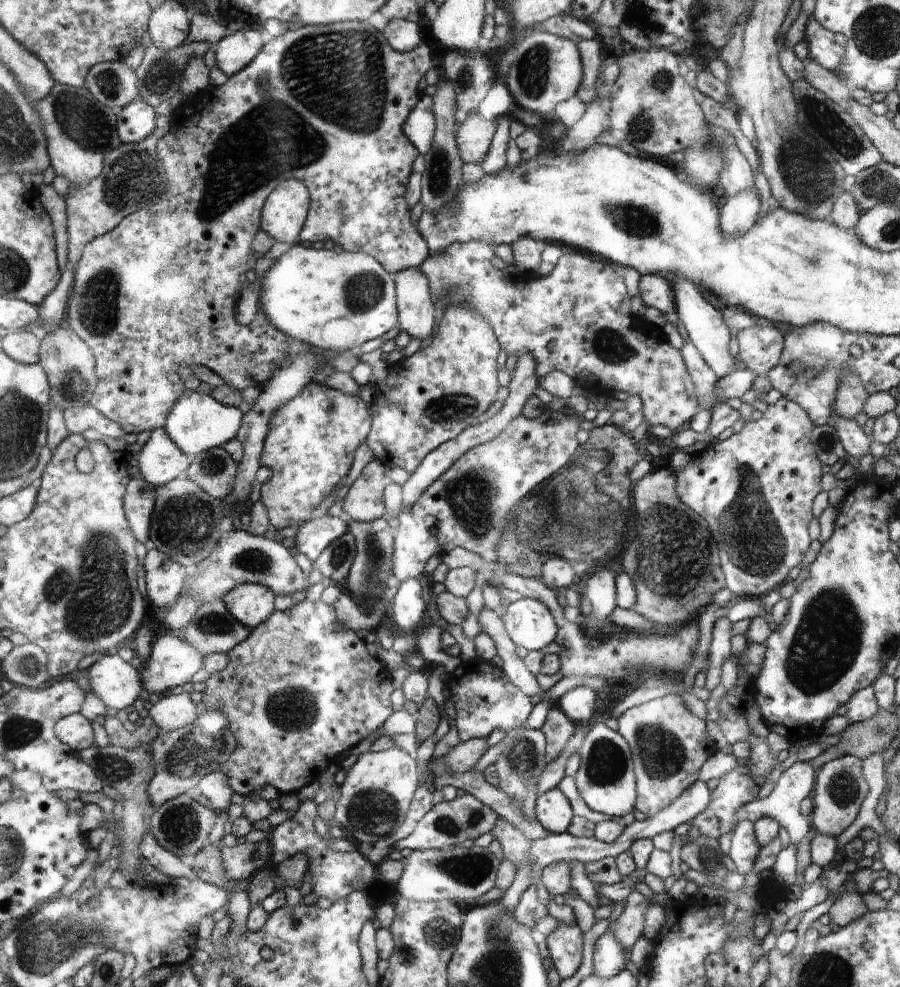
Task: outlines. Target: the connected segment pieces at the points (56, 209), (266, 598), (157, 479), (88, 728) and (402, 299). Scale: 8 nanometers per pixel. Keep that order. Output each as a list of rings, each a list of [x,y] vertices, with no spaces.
[[[44,184],[40,192],[44,195],[43,200],[48,212],[53,216],[54,228],[56,228],[58,236],[58,252],[59,260],[62,265],[62,272],[67,268],[66,264],[70,262],[68,254],[70,252],[70,234],[68,228],[70,228],[70,218],[68,218],[67,209],[67,197],[59,195],[52,184]]]
[[[244,583],[238,585],[225,596],[228,610],[246,628],[260,627],[275,611],[274,593],[261,584]]]
[[[166,428],[156,429],[138,455],[142,477],[155,487],[188,475],[192,457],[170,436]]]
[[[74,713],[60,720],[56,732],[60,740],[71,746],[74,751],[81,752],[93,747],[97,742],[96,729],[83,713]]]
[[[419,267],[407,268],[396,275],[400,329],[418,341],[433,336],[436,308],[428,278]]]

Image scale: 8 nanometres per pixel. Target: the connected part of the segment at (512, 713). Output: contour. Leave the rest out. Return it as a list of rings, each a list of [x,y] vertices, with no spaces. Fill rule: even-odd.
[[[478,655],[464,659],[450,674],[447,683],[448,698],[452,701],[455,726],[460,740],[486,738],[494,731],[510,732],[526,722],[534,706],[526,693],[522,692],[499,667],[498,661],[485,661]]]

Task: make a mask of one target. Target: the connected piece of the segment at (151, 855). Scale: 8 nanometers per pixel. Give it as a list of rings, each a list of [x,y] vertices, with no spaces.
[[[152,834],[144,838],[144,842],[142,842],[142,852],[144,852],[144,856],[146,856],[160,872],[164,872],[166,876],[173,876],[174,878],[186,877],[190,880],[200,879],[195,871],[186,867],[186,864],[184,864],[180,858],[176,858],[170,850],[166,850]]]

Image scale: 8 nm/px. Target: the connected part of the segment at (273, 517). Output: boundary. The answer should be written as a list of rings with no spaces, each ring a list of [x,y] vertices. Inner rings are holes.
[[[318,377],[309,380],[292,400],[288,400],[280,410],[276,410],[270,420],[260,458],[261,466],[270,468],[272,472],[272,478],[261,486],[260,497],[268,510],[270,526],[279,530],[286,526],[286,522],[292,522],[300,516],[308,516],[314,506],[318,506],[332,492],[332,488],[348,474],[348,470],[352,470],[356,450],[365,442],[368,430],[370,414],[360,395],[352,396],[330,388]]]

